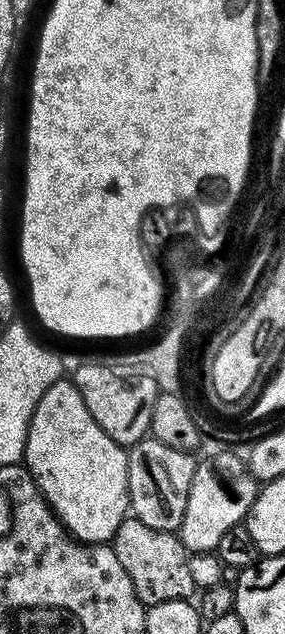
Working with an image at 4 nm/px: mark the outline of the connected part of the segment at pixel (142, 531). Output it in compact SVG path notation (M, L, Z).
M127 516L123 524L119 524L111 545L115 556L119 556L119 564L123 564L127 576L131 576L135 584L135 596L139 596L147 608L167 600L189 600L194 597L195 587L189 567L191 554L176 533L147 528L143 520Z

